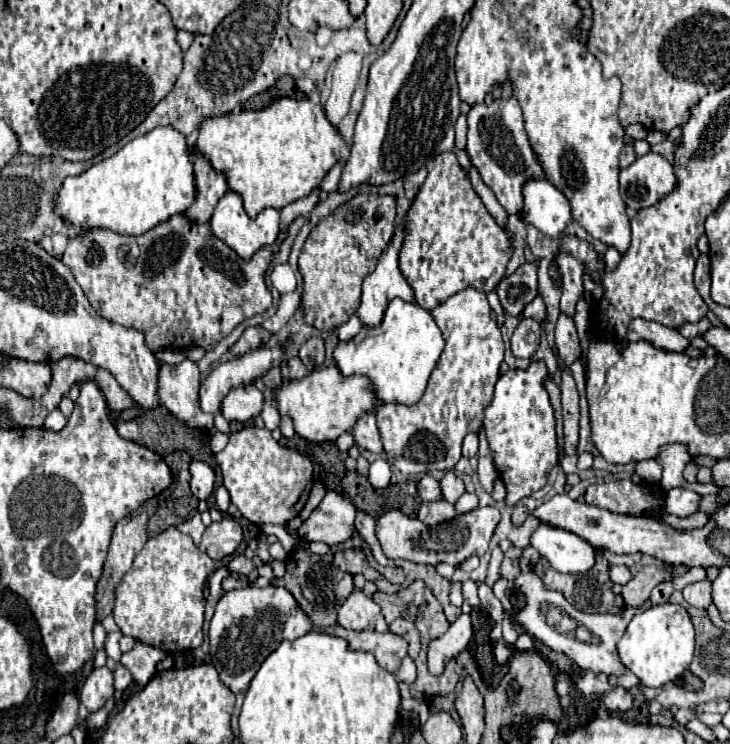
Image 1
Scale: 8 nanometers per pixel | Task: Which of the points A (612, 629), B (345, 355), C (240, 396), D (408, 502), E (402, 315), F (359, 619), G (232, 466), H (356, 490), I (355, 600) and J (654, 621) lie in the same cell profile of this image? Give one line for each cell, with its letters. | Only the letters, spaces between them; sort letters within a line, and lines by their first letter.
A
B E
C
D H
F I
G
J

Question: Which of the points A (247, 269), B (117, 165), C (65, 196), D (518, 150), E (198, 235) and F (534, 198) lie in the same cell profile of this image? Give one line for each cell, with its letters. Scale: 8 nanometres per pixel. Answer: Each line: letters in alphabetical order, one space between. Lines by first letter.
A E
B C
D
F

